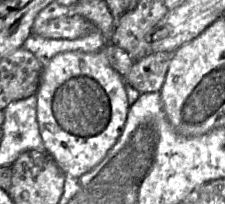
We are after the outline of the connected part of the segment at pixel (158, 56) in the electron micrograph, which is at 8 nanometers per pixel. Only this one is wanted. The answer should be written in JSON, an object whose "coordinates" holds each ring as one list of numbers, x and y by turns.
{"coordinates":[[157,52,135,61,125,78,137,91,142,93,159,92,166,79,166,74,173,53]]}

